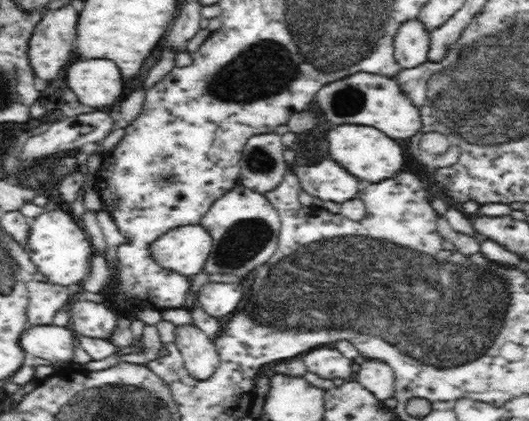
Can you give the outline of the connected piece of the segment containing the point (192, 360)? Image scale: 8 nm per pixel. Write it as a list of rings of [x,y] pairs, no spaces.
[[[194,324],[181,325],[176,330],[176,337],[187,373],[199,382],[209,380],[220,363],[214,341]]]

